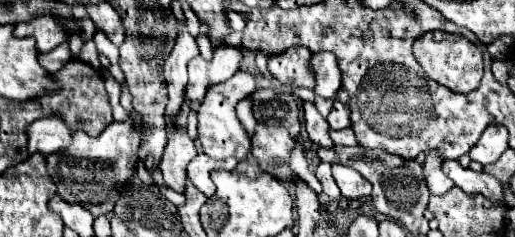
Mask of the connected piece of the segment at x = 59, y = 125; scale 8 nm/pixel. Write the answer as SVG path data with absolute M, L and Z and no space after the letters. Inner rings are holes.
M42 117L28 125L28 151L52 155L68 149L72 143L72 131L60 117Z

